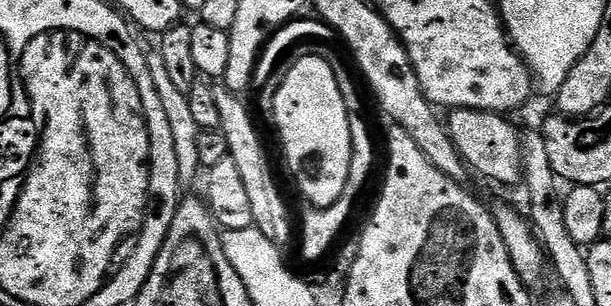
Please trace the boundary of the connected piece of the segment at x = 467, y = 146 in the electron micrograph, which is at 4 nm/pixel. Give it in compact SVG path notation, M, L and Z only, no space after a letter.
M476 109L449 110L446 115L448 135L454 141L458 153L473 172L485 175L496 183L517 182L522 171L521 132L515 131L507 123L503 114L495 111L478 111Z

